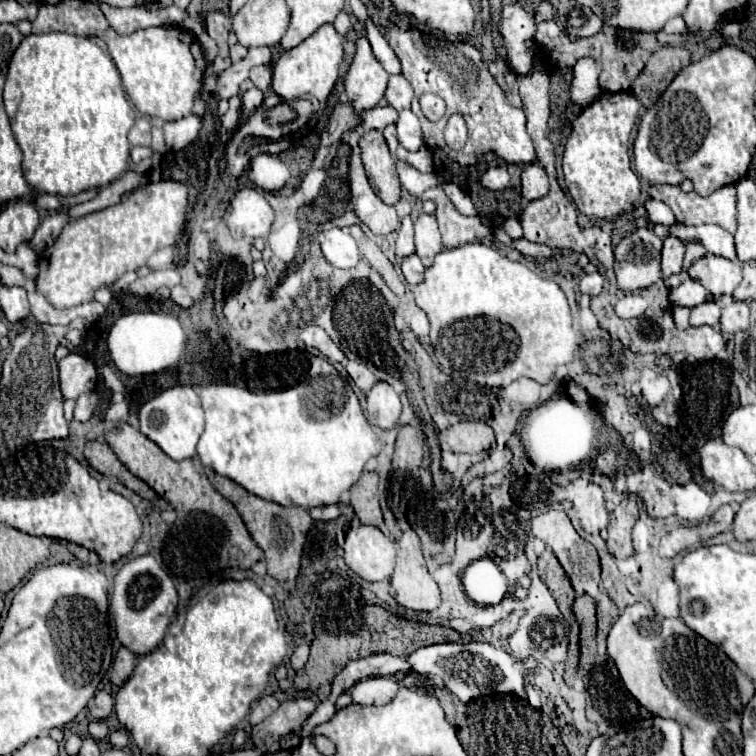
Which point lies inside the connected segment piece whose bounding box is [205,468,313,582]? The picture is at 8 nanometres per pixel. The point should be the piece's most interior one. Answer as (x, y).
(280, 532)

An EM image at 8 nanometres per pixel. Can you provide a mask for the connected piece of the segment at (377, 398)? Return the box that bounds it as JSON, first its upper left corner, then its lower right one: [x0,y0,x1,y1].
[367,382,401,428]

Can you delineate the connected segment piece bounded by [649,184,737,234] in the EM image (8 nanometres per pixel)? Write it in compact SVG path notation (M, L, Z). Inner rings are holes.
M651 186L651 198L671 206L677 222L685 226L717 224L735 234L737 210L735 210L735 186L723 186L709 196L701 196L695 190L683 192L681 186Z

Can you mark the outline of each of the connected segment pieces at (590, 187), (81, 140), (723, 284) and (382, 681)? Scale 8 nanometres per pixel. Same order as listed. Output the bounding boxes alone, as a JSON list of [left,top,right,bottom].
[[563,92,641,222],[5,32,135,196],[687,254,741,298],[351,676,399,706]]

